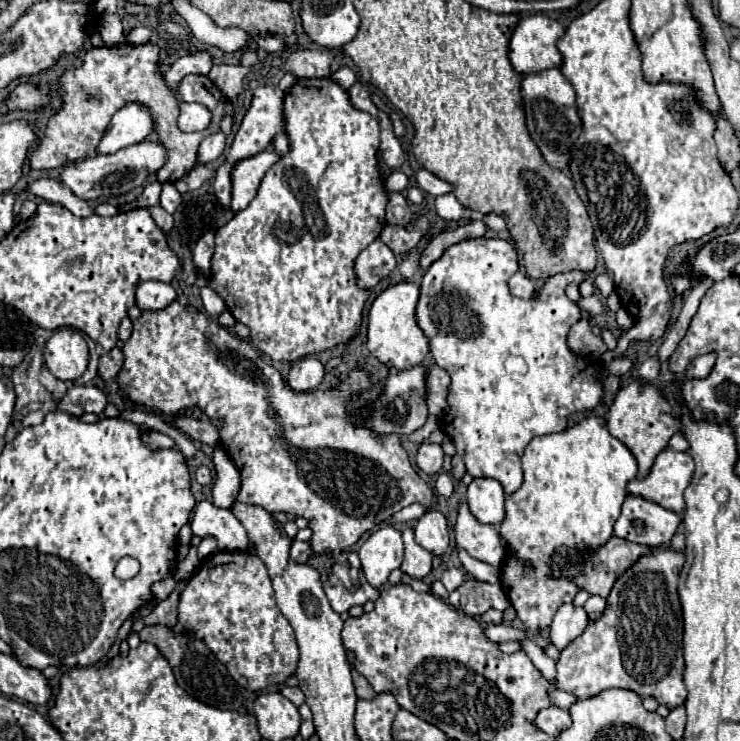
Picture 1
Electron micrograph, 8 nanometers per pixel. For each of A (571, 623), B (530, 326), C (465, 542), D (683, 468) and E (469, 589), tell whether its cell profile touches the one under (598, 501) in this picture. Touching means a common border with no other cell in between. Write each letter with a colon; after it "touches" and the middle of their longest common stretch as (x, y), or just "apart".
A: touches (556, 612)
B: touches (523, 453)
C: touches (502, 546)
D: touches (627, 483)
E: touches (505, 593)

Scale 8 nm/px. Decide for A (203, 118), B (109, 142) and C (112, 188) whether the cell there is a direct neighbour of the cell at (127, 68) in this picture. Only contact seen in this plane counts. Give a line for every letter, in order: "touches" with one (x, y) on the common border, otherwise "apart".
A: touches (197, 104)
B: touches (119, 109)
C: touches (166, 155)

